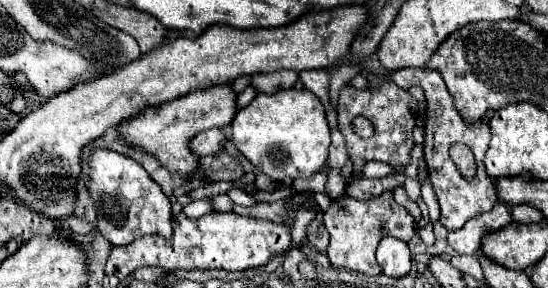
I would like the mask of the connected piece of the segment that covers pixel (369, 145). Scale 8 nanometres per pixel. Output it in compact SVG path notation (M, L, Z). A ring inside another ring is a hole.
M368 77L372 91L360 91L352 85L346 85L340 91L340 109L338 109L338 121L340 131L346 139L346 149L350 153L350 159L354 163L354 169L360 169L366 161L382 161L390 165L406 165L410 161L410 149L414 145L412 141L412 129L416 125L416 113L418 103L416 99L406 91L400 89L392 81L380 81L376 77ZM356 115L362 115L374 123L376 135L370 139L362 139L352 131L352 119Z

